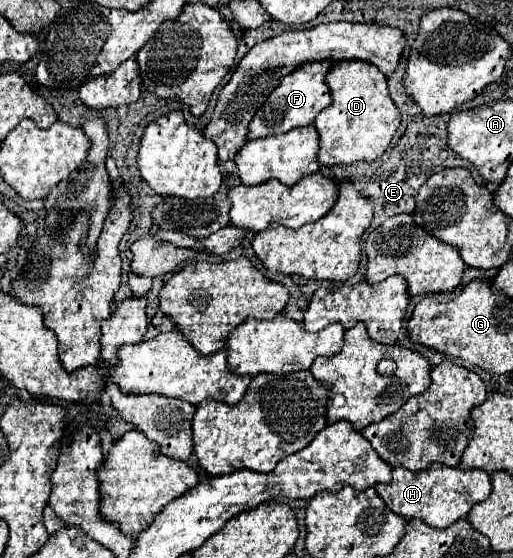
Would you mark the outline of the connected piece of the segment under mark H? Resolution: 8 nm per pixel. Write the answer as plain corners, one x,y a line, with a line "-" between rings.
434,464
432,468
422,472
396,468
392,472
392,482
378,484
376,492
394,514
404,516
406,520
420,518
428,526
448,528
456,520
464,518
474,504
486,500
492,492
492,486
490,486
490,476
482,470
460,470
460,468
446,468
442,464

